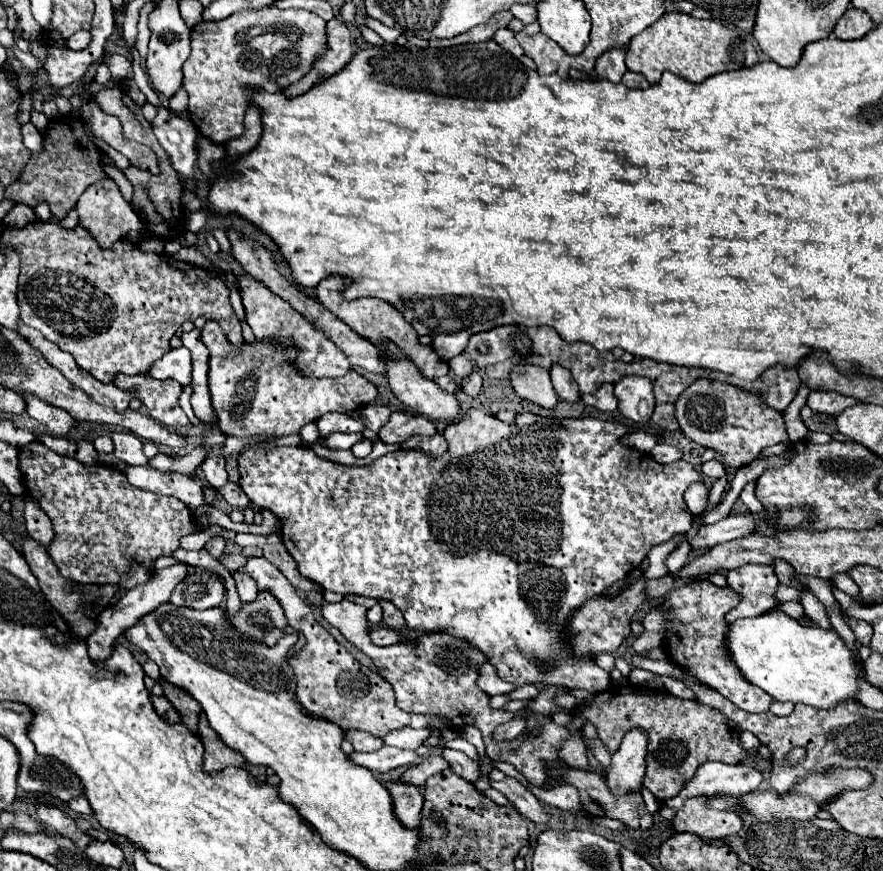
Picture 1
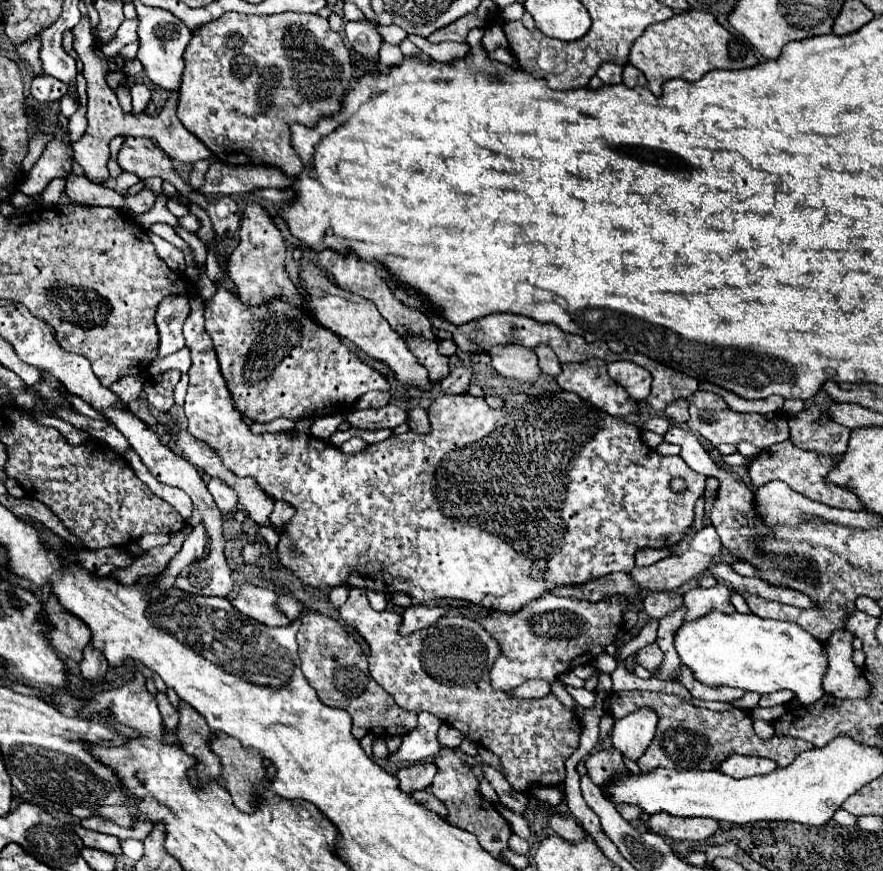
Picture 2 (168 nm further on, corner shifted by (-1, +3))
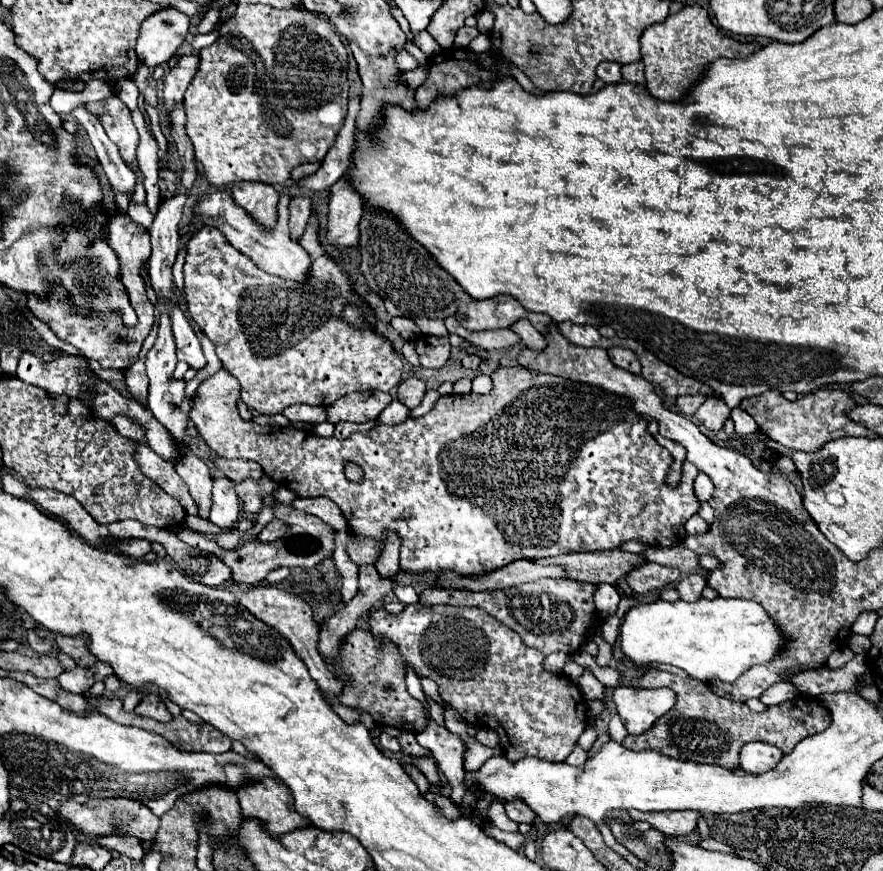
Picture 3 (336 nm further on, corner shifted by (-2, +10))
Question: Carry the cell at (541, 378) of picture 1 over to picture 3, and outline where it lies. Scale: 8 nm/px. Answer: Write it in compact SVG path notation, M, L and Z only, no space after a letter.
M446 318L444 320L446 328L450 334L458 334L462 336L464 340L468 340L470 344L482 348L482 350L496 350L496 352L504 352L504 350L510 350L514 348L516 344L520 344L520 336L514 336L512 330L484 330L484 332L472 332L472 330L466 330L462 328L456 318Z

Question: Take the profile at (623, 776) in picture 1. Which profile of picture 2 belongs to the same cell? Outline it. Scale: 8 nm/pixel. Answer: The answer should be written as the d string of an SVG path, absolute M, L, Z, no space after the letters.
M641 707L631 715L615 719L611 739L613 745L623 755L637 761L639 755L643 755L643 751L655 737L655 729L657 729L657 713L649 707Z

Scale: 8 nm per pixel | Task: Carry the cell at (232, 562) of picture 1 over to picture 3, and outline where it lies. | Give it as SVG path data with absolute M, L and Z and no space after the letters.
M272 520L270 524L264 526L264 530L258 534L258 540L260 542L274 542L278 538L282 538L286 532L286 524L280 522L280 520Z

